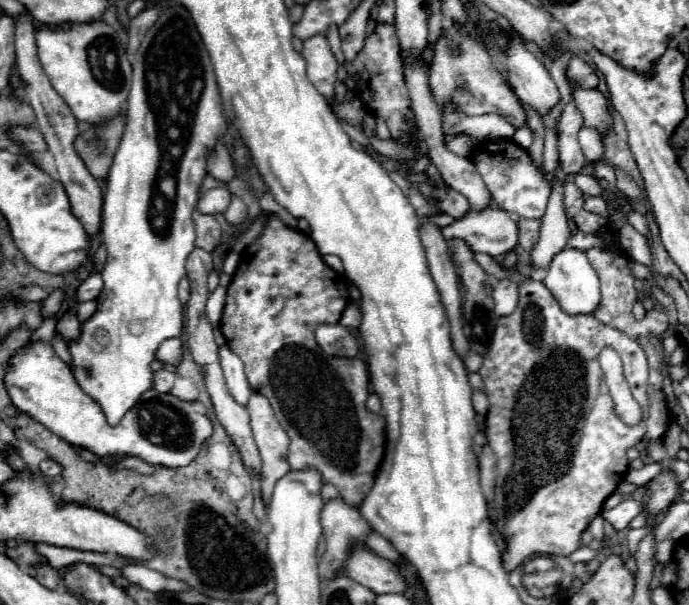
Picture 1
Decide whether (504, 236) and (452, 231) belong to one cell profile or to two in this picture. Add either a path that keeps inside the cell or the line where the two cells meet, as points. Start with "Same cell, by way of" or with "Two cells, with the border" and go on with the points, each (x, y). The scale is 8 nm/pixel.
Same cell, by way of (486, 230)

